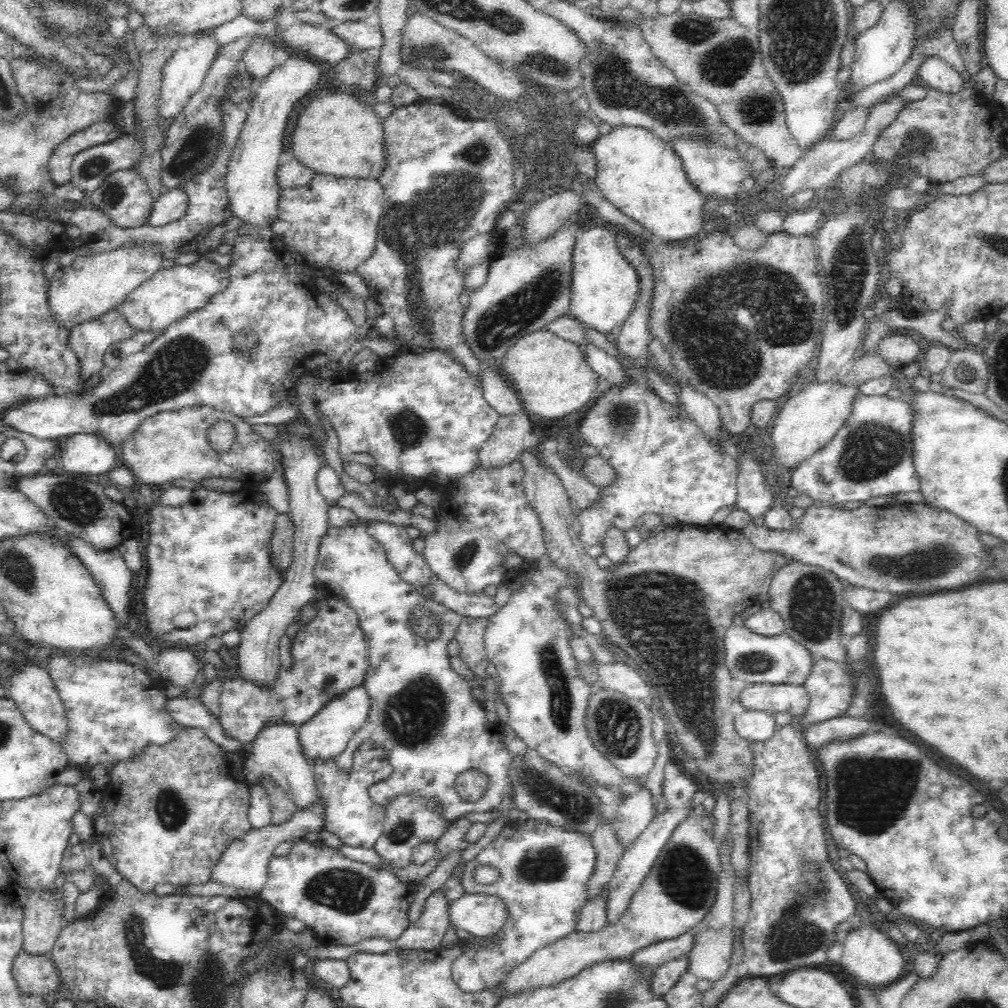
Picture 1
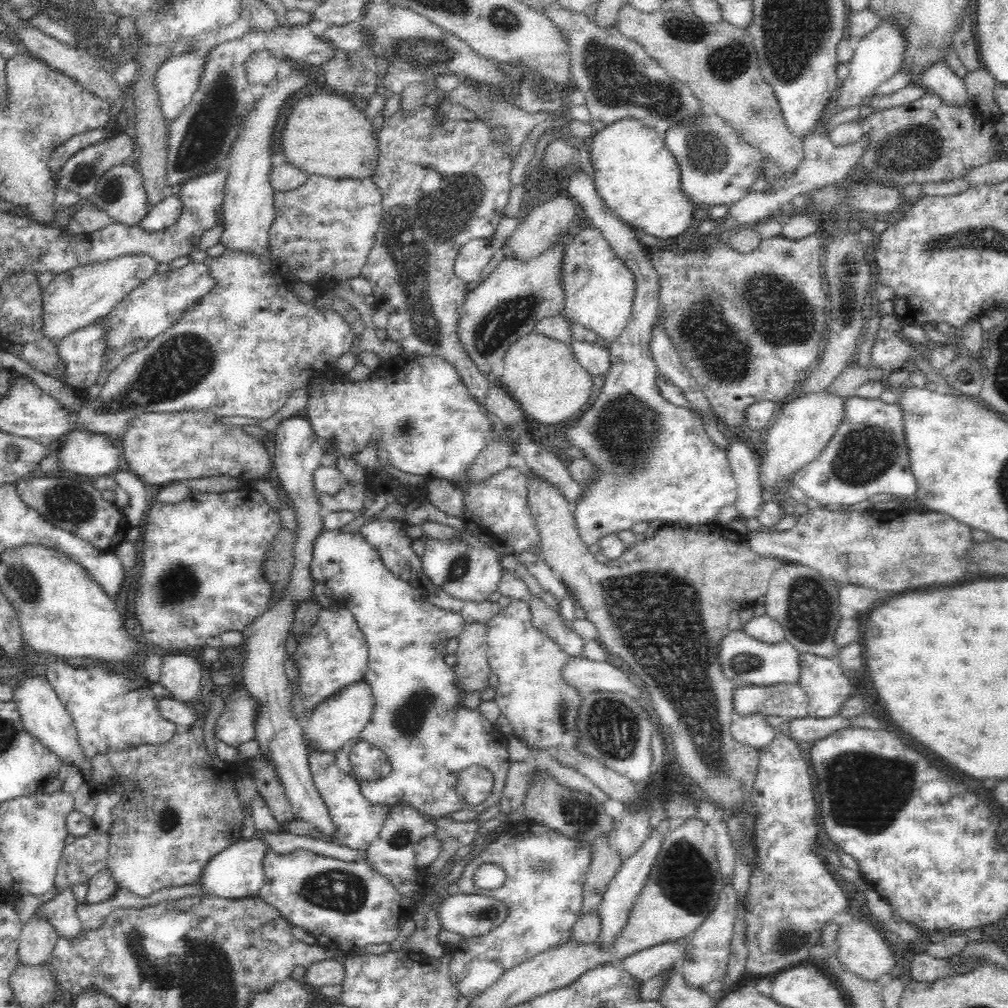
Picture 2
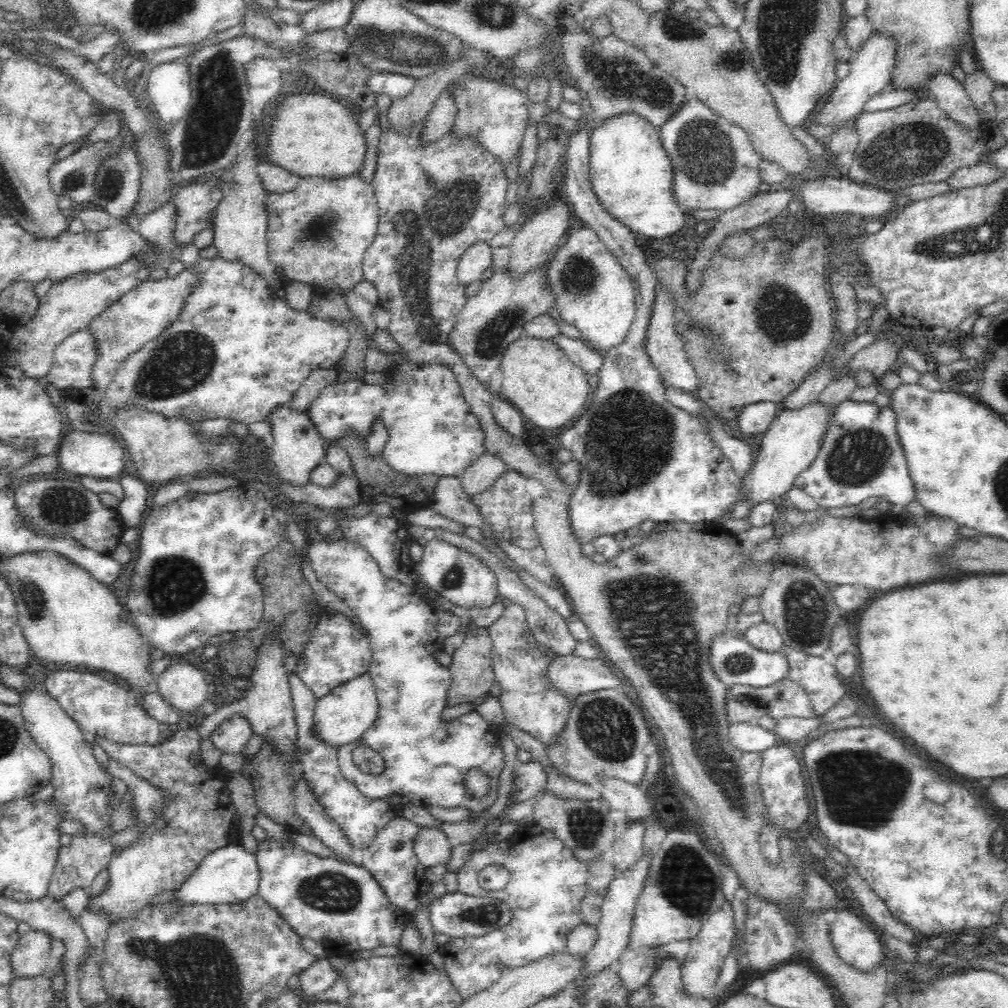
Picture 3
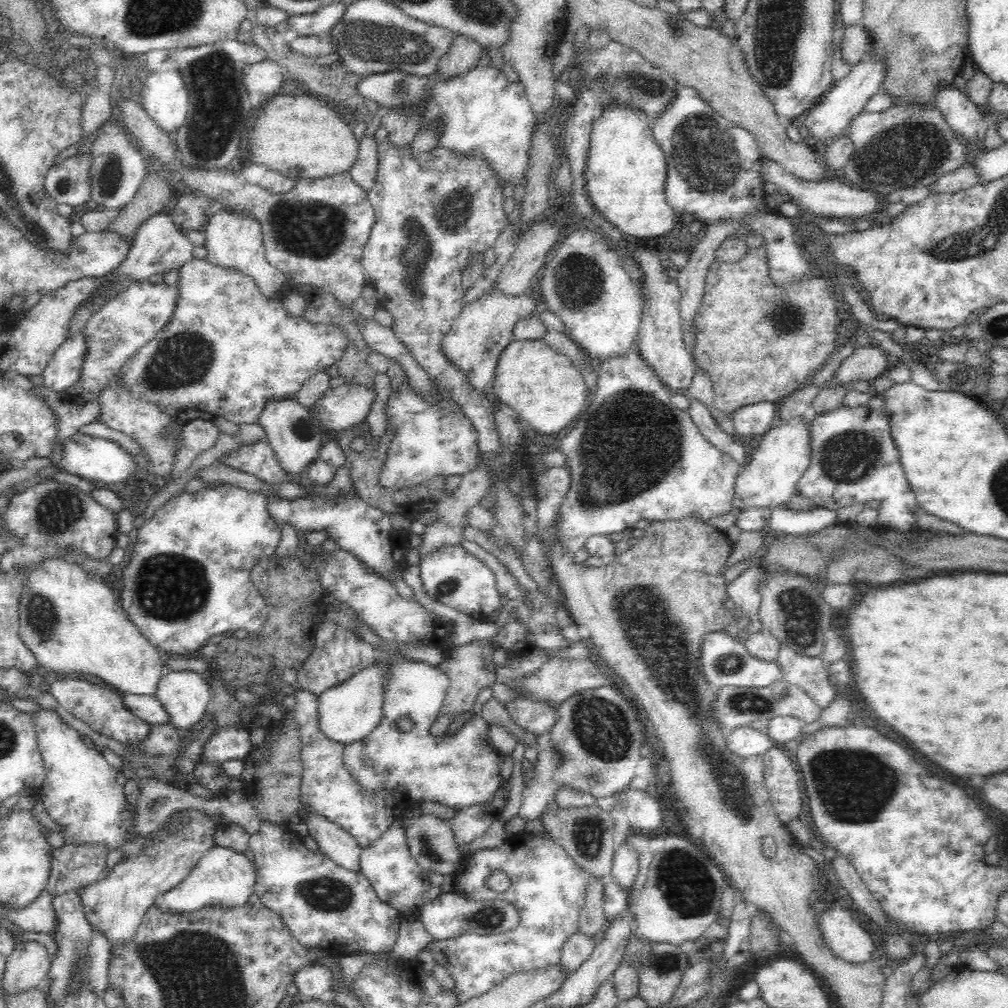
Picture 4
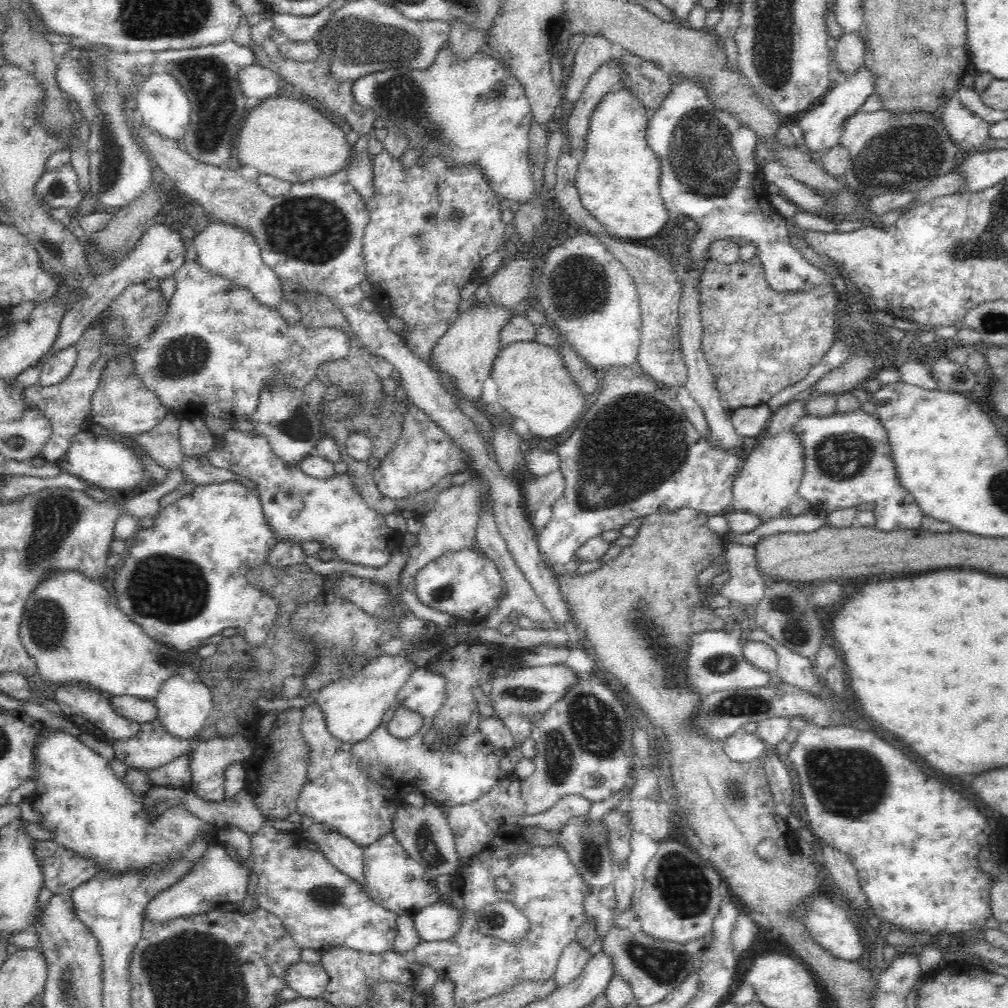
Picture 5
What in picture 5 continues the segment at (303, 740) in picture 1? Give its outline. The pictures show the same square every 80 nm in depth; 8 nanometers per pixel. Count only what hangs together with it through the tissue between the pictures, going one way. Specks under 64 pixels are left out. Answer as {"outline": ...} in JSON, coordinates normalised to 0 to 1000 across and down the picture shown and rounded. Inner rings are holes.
{"outline":[[[379,648],[375,653],[362,658],[350,670],[325,679],[325,682],[315,688],[310,688],[321,708],[325,727],[333,734],[349,738],[365,732],[378,718],[383,704],[389,702],[397,680],[411,662],[413,659],[405,651]]]}

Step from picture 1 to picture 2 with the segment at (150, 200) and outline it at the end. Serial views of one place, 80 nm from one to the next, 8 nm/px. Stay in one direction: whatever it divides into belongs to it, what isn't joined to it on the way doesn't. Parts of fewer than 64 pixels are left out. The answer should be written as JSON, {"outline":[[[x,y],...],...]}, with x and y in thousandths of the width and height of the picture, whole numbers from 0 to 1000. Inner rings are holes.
{"outline":[[[133,161],[109,167],[99,176],[89,202],[108,212],[111,219],[123,224],[136,224],[150,207],[143,180]]]}

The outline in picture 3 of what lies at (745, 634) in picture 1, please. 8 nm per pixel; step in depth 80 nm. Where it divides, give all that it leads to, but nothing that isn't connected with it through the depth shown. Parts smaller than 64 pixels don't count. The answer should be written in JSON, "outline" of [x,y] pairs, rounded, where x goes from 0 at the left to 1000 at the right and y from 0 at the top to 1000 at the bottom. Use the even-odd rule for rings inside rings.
{"outline":[[[726,627],[725,629],[712,629],[706,635],[706,662],[710,670],[723,682],[740,680],[749,683],[759,683],[774,675],[782,674],[784,657],[782,649],[776,643],[769,646],[760,646],[744,638],[739,631]]]}

